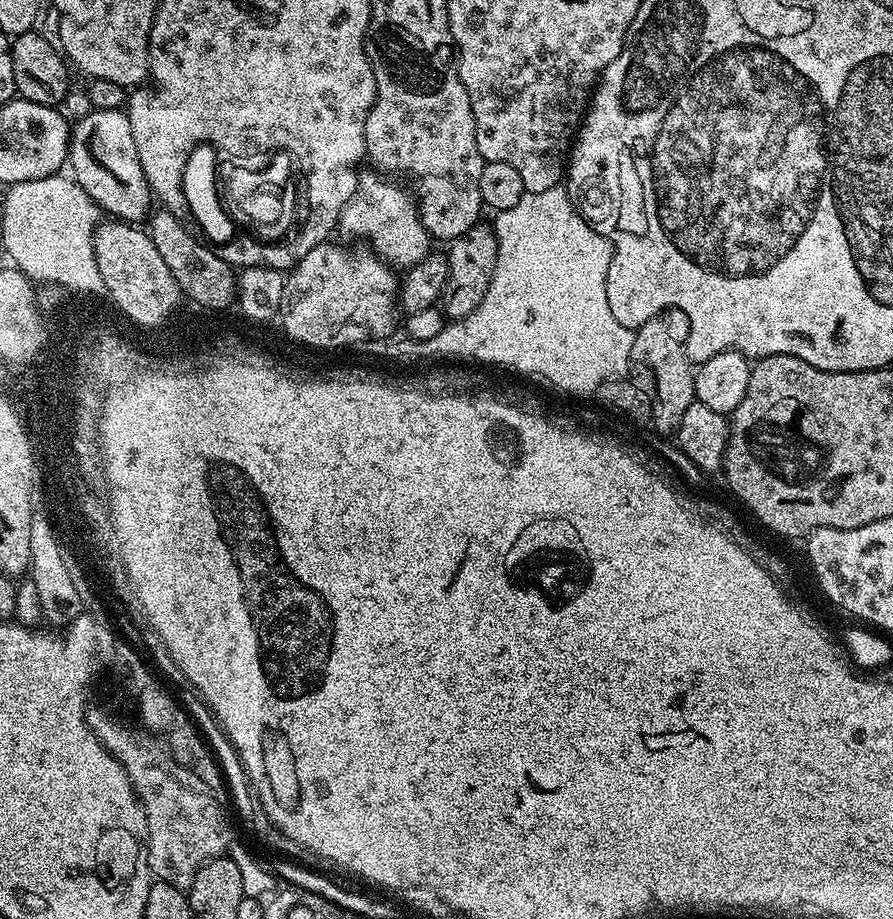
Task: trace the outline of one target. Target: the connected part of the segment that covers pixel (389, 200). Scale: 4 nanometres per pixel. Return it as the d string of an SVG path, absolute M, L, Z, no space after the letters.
M367 171L359 173L356 192L340 215L339 231L356 240L369 240L371 249L393 269L407 270L430 251L430 237L420 221L420 211L407 187L399 188L395 179L379 171Z

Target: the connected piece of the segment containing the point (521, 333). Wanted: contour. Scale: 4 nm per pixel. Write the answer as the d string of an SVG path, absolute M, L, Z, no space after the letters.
M557 186L541 192L529 192L521 198L518 206L510 206L510 210L499 213L495 217L496 245L498 246L498 262L494 266L494 278L486 290L486 298L482 298L474 311L465 320L454 320L445 323L442 334L429 340L409 340L401 338L397 344L392 344L388 352L396 360L428 360L431 356L453 356L456 362L472 362L468 360L481 360L484 364L505 364L516 372L529 372L532 376L541 376L552 384L557 384L564 392L588 392L595 393L596 388L602 382L619 377L627 373L630 368L630 354L632 353L633 329L622 326L614 314L610 314L610 306L606 302L606 274L612 261L612 243L602 234L598 234L588 225L587 220L580 217L576 207L568 198L567 191Z

